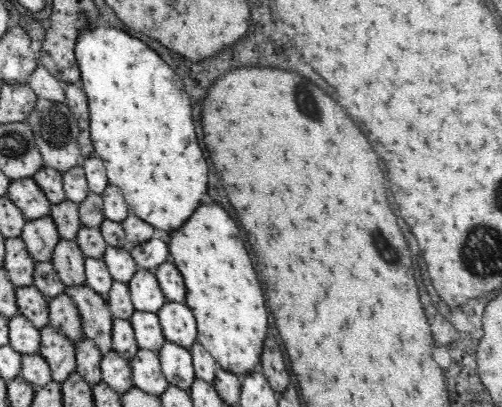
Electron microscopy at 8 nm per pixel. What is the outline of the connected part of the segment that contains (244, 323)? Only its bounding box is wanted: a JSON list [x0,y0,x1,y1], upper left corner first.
[165,203,269,377]

